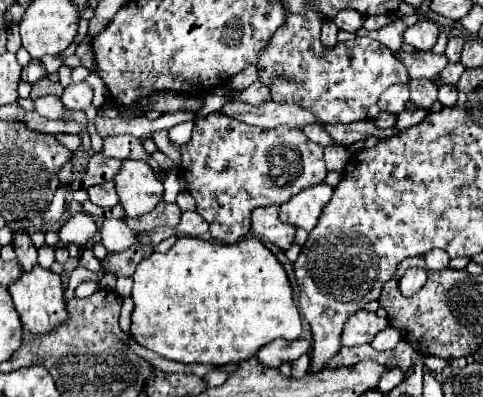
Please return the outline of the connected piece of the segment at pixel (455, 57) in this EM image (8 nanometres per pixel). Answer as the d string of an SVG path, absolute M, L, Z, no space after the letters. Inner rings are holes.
M454 36L454 38L450 38L450 40L448 40L448 48L446 48L446 56L450 58L450 62L458 62L458 60L460 60L460 52L462 52L462 44L464 44L464 40L462 40L462 38L458 38L458 36Z

